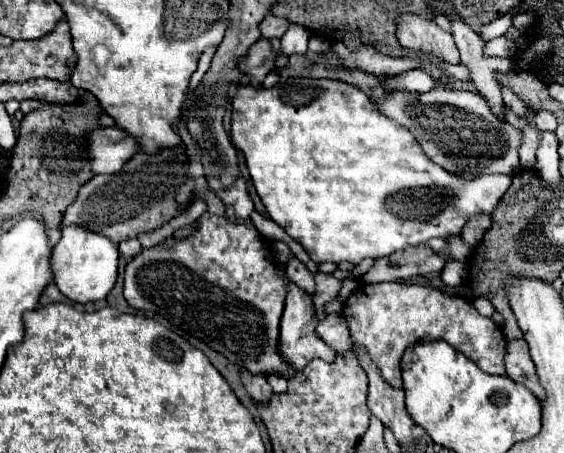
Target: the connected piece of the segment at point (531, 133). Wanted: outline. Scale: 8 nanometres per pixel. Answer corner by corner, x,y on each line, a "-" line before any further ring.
526,127
526,133
522,137
522,145
520,145
520,163
524,169
532,169
534,161
536,161
536,151
538,151
538,131
534,127

